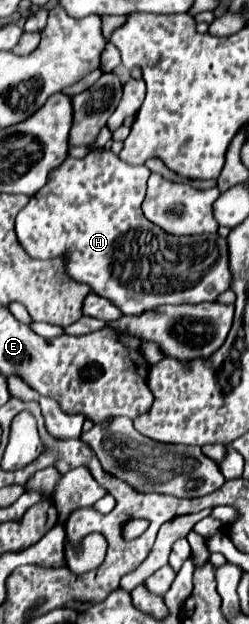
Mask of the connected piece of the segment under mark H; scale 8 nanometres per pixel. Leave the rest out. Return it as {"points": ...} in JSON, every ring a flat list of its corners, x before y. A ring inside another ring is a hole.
{"points":[[106,149,84,159,68,157,18,213,20,245,34,259,64,255,70,277,110,299,124,315,140,315,158,305,216,301,232,283,226,239,218,233,176,237,146,221,140,205,148,177,148,167,132,167]]}

